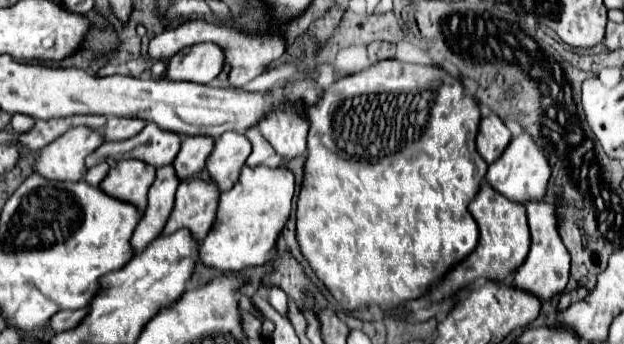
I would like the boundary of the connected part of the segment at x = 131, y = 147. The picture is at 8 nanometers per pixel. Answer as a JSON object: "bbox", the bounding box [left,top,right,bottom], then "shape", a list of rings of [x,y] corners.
{"bbox":[86,123,182,169],"shape":[[[148,123],[144,131],[140,131],[136,137],[118,141],[118,143],[104,143],[100,149],[96,149],[92,155],[86,157],[86,169],[92,165],[102,163],[102,159],[140,159],[144,163],[150,163],[152,167],[162,167],[174,161],[174,155],[180,151],[182,137],[172,131],[162,131],[156,123]]]}

